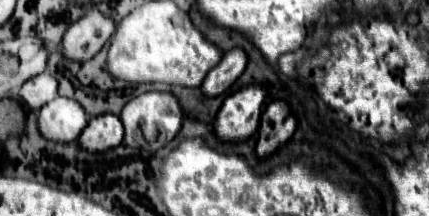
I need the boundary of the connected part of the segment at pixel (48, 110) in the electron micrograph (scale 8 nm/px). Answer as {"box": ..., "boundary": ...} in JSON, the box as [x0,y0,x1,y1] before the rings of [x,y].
{"box":[38,96,90,142],"boundary":[[[56,96],[38,112],[38,128],[42,136],[56,142],[76,140],[86,128],[88,120],[90,118],[82,104],[62,96]]]}

